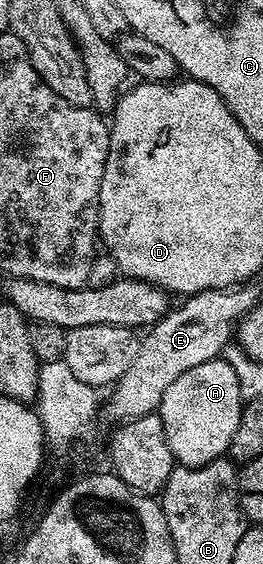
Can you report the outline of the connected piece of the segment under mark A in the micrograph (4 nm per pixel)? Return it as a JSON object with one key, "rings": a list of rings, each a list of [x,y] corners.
{"rings":[[[224,358],[209,360],[180,374],[164,390],[158,415],[165,440],[175,461],[185,468],[199,468],[223,457],[236,432],[243,410],[244,397],[239,390],[236,372]]]}

